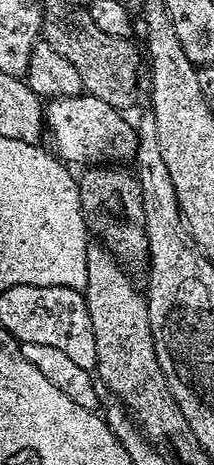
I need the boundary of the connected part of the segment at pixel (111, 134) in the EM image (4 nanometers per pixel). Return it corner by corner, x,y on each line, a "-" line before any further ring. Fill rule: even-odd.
86,92
50,99
45,106
45,130
48,135
51,133
50,145
54,153
67,164
103,164
106,158
112,158
115,161
112,163
119,164
122,158
134,159
139,135
136,127
130,126
119,114
122,113
116,107

